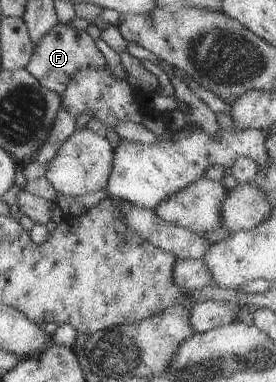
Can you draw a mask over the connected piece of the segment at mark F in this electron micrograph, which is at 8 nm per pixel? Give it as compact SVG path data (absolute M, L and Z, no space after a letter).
M59 22L34 46L33 53L25 69L32 76L35 76L44 88L62 96L73 75L82 66L104 67L106 66L106 58L96 47L96 41L85 30L76 30Z

